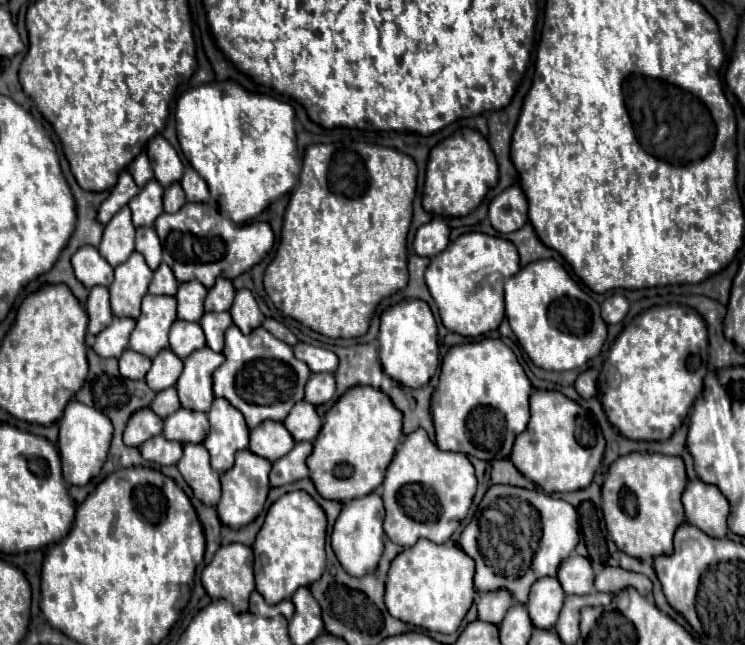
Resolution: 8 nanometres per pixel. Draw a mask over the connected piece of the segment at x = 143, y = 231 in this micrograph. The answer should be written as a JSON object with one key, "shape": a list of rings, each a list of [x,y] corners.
{"shape":[[[138,227],[136,229],[136,251],[144,255],[150,269],[160,265],[160,241],[154,227]]]}

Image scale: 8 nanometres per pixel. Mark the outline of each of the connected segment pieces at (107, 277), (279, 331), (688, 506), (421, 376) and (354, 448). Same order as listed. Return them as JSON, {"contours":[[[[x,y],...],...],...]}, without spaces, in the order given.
{"contours":[[[[84,245],[76,251],[76,255],[72,257],[72,267],[74,267],[76,277],[86,287],[94,287],[94,285],[106,285],[108,287],[114,279],[112,265],[92,245]]],[[[264,319],[262,321],[262,327],[266,327],[272,335],[276,335],[278,339],[282,339],[284,343],[288,343],[288,345],[296,345],[298,343],[298,339],[296,339],[296,335],[284,325],[284,323],[280,323],[280,321],[276,321],[276,319]]],[[[700,479],[688,481],[682,493],[682,505],[686,509],[686,521],[700,527],[710,537],[726,537],[728,499],[716,485],[708,485]]],[[[404,299],[396,305],[390,305],[380,315],[380,361],[384,371],[404,383],[406,387],[422,387],[436,373],[440,353],[438,353],[438,329],[434,315],[426,301],[422,299]]],[[[352,387],[328,409],[324,417],[324,425],[318,437],[314,439],[314,451],[306,459],[310,479],[314,481],[318,493],[324,499],[350,501],[360,495],[368,495],[368,491],[374,491],[382,483],[386,467],[390,465],[400,439],[402,439],[402,413],[388,399],[388,395],[384,395],[376,387]]]]}

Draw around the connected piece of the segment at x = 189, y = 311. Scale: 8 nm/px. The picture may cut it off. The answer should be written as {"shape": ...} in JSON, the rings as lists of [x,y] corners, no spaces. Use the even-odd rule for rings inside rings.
{"shape":[[[196,279],[180,283],[178,293],[176,293],[178,319],[200,321],[200,317],[204,315],[204,295],[206,293],[208,293],[208,289]]]}

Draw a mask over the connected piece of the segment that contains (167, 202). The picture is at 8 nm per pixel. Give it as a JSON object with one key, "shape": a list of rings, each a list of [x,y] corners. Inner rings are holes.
{"shape":[[[172,183],[164,189],[164,211],[178,211],[186,203],[186,195],[180,183]]]}

